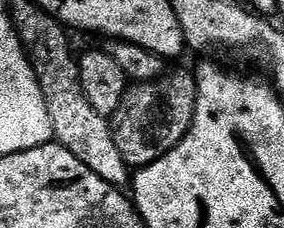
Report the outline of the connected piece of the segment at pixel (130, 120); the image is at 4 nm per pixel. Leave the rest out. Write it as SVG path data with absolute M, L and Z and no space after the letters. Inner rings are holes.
M175 71L172 75L164 74L151 83L136 83L128 86L127 92L121 97L121 103L117 105L117 113L109 119L113 141L117 143L117 149L121 151L121 157L126 161L128 168L148 167L153 165L153 161L169 154L189 133L196 105L197 79L192 72L190 75L187 71Z

